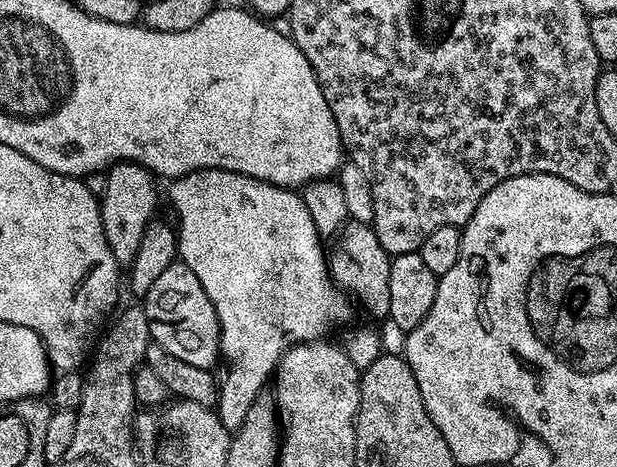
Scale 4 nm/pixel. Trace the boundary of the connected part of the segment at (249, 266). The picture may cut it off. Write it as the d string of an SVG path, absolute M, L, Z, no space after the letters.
M205 168L204 170L196 170L195 172L190 172L186 176L177 177L173 181L174 184L170 188L170 200L174 203L174 212L178 215L178 224L176 223L176 231L178 233L178 254L181 260L181 263L184 263L188 266L188 270L192 270L192 274L196 274L196 278L200 278L200 286L204 286L204 294L208 294L208 298L212 302L212 306L216 310L216 318L220 322L220 346L218 347L220 353L220 364L221 367L217 369L216 379L218 381L218 403L216 405L216 411L220 422L225 426L226 431L233 434L238 431L240 425L244 422L244 418L248 418L248 410L252 406L252 402L257 398L257 396L263 395L265 386L267 387L268 381L273 377L277 366L278 361L282 359L282 356L285 352L290 349L291 344L305 344L307 340L321 340L327 334L326 331L329 330L333 324L342 324L350 316L350 304L351 301L348 299L346 292L337 286L334 280L331 279L330 269L328 267L328 252L327 249L322 249L322 244L324 244L323 237L319 236L316 226L312 226L312 217L308 214L308 206L304 206L301 195L297 191L291 190L289 188L281 188L275 184L269 184L263 180L257 180L256 178L248 178L244 174L236 174L232 170L220 170L219 168Z

